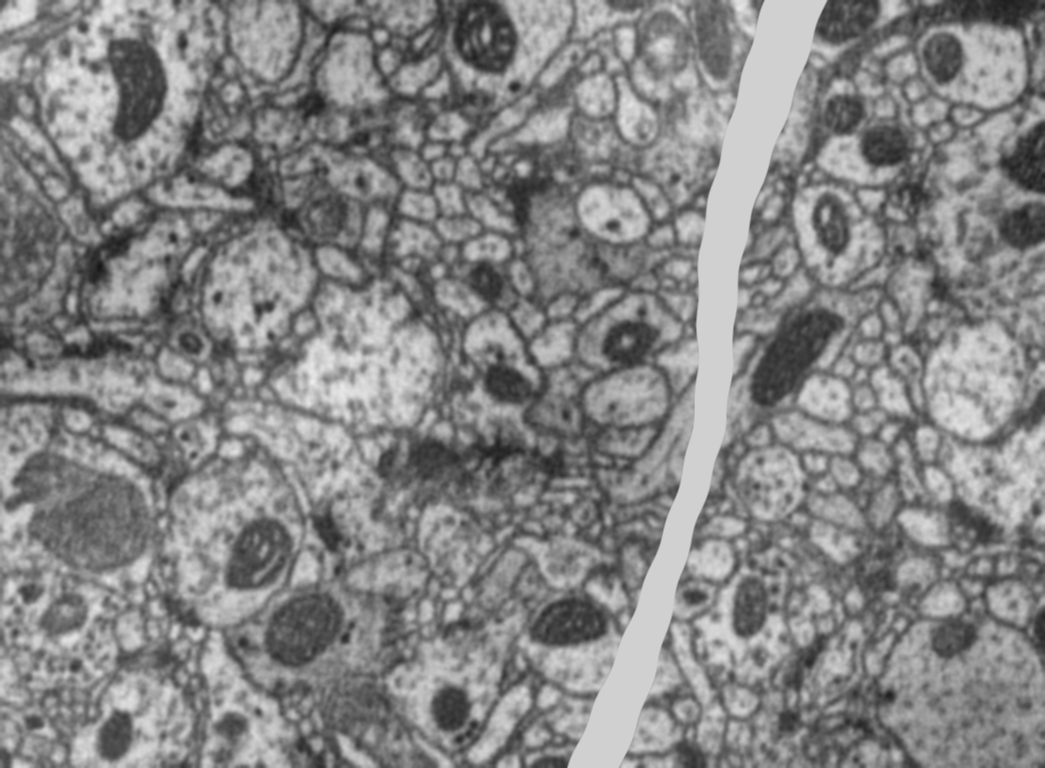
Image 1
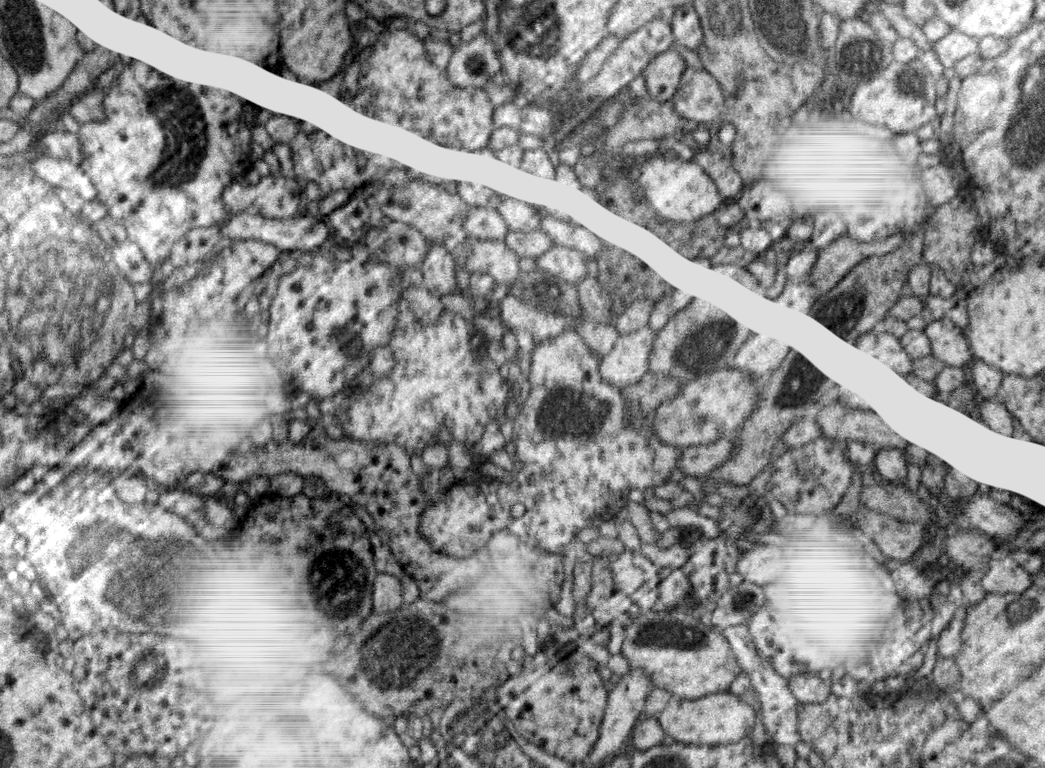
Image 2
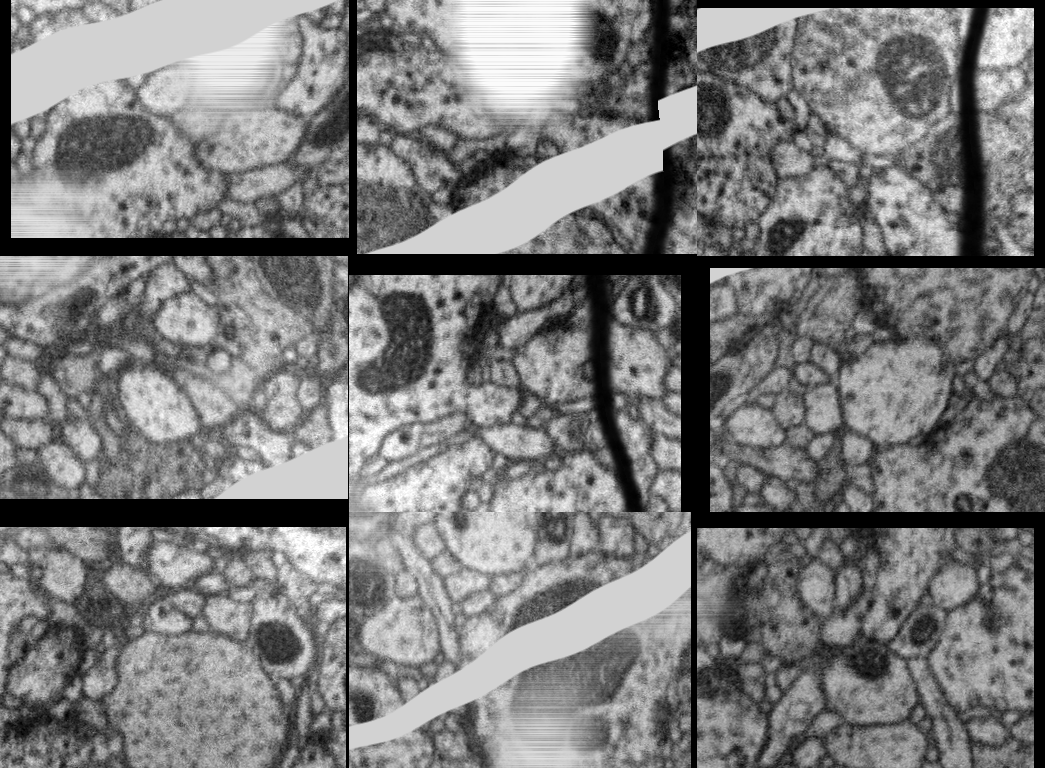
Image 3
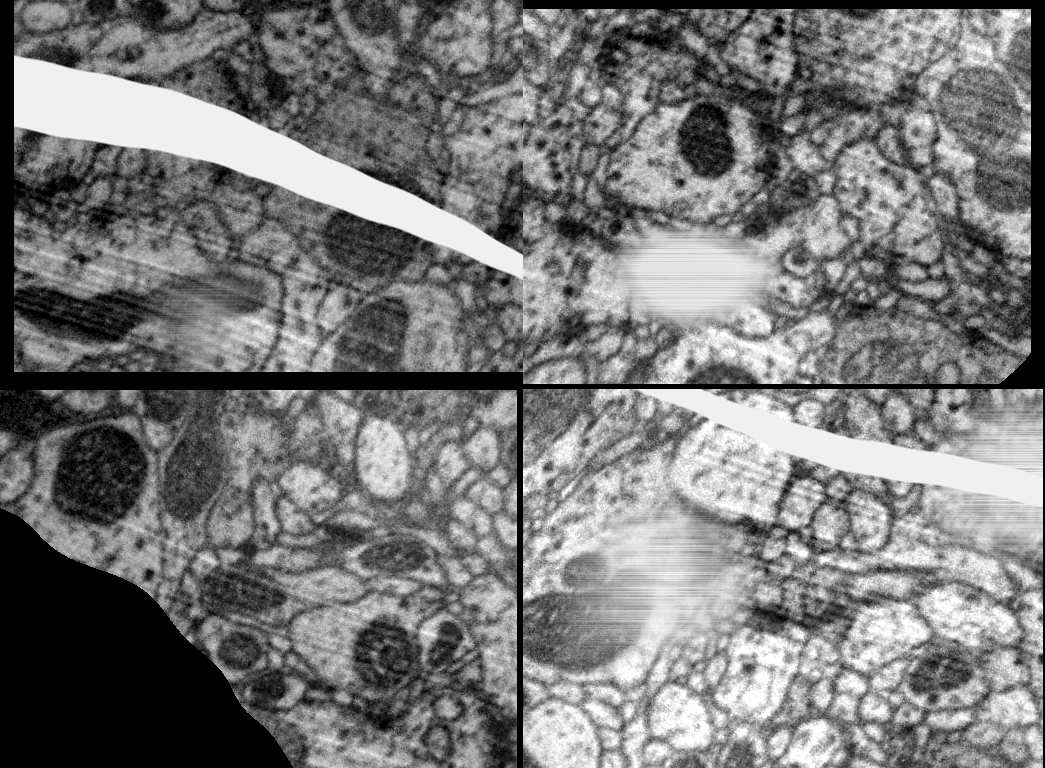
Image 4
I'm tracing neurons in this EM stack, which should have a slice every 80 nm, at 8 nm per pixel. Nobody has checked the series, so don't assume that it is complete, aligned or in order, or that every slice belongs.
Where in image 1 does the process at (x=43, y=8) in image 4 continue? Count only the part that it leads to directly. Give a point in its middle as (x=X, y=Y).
(x=713, y=561)

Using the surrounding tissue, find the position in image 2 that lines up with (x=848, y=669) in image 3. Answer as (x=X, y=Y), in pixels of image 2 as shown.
(x=676, y=646)

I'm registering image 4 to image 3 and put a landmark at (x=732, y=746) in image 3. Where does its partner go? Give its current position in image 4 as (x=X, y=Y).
(x=299, y=37)

